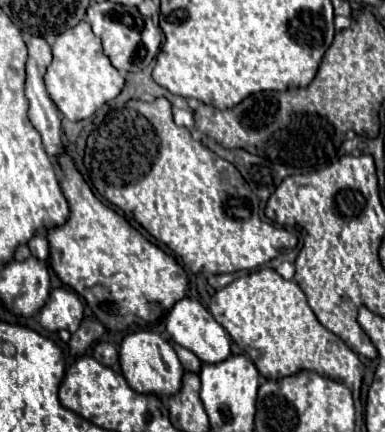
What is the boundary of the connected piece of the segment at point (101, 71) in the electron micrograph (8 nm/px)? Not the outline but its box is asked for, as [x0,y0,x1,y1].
[46,20,124,122]

